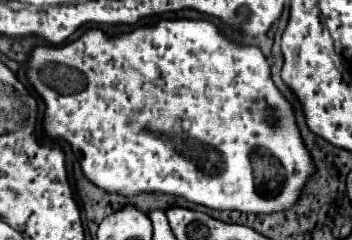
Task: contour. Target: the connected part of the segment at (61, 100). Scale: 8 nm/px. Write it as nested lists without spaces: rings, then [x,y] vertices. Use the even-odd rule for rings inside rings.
[[[161,18],[153,26],[143,26],[139,30],[121,32],[107,36],[103,30],[89,28],[83,32],[81,38],[67,42],[61,48],[49,48],[49,46],[35,46],[29,52],[27,64],[25,64],[25,76],[33,90],[41,96],[45,102],[45,116],[43,116],[43,134],[47,138],[61,138],[65,140],[73,154],[79,160],[81,152],[81,172],[85,178],[99,188],[103,188],[107,194],[121,194],[121,196],[137,196],[141,192],[159,192],[159,194],[171,194],[181,196],[189,202],[203,204],[213,210],[239,210],[247,214],[271,214],[271,212],[287,212],[291,210],[305,184],[311,180],[311,176],[317,172],[315,162],[311,158],[311,152],[303,144],[301,132],[295,122],[293,106],[289,100],[277,90],[275,82],[271,80],[271,68],[267,58],[261,54],[257,46],[241,46],[235,40],[227,38],[215,24],[209,20],[187,20],[187,18]],[[163,76],[165,90],[155,88],[151,84],[153,78]]]

